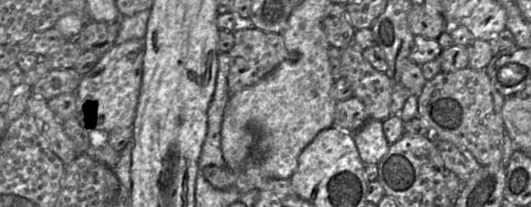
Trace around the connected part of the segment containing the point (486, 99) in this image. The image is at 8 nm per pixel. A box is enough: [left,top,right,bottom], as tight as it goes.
[418,67,504,165]

